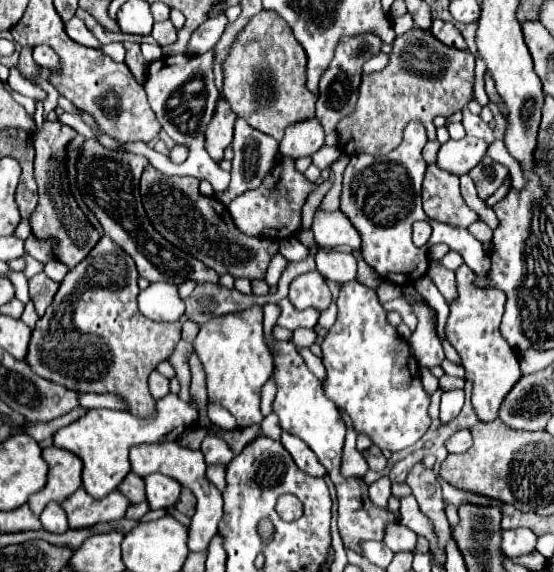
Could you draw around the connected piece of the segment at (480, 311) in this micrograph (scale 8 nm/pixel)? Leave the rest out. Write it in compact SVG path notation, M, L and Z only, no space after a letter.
M461 265L457 271L457 291L459 297L449 305L451 313L447 319L447 339L457 349L461 357L461 365L465 367L467 379L473 381L473 407L479 419L491 421L497 417L497 409L503 397L511 391L511 387L519 381L519 357L507 345L507 341L499 333L499 323L503 317L505 293L499 289L477 289L473 287L475 273Z

